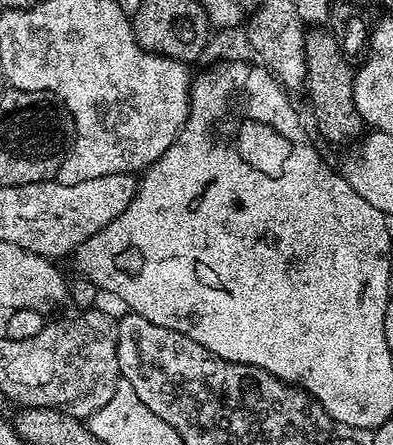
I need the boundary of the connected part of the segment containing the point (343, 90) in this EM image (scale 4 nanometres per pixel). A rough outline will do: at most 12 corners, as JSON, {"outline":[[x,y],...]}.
{"outline":[[328,29],[305,33],[307,96],[331,143],[360,140],[354,68]]}

